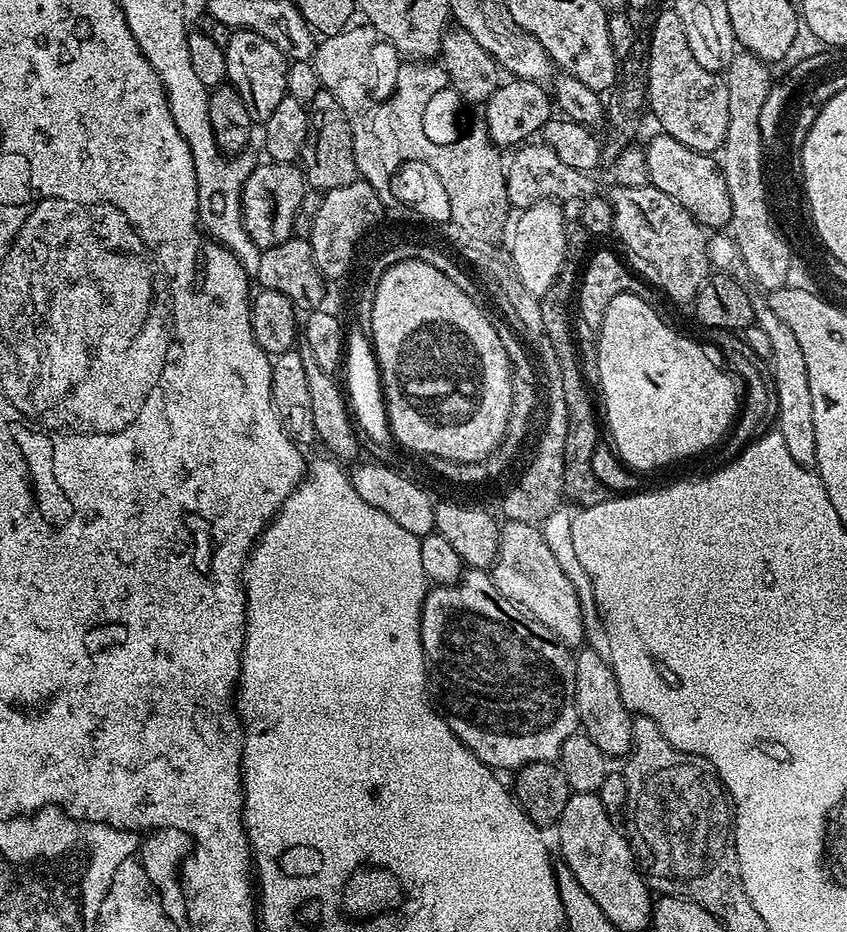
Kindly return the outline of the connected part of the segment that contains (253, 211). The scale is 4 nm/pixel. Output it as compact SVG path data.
M257 163L256 169L244 183L240 209L246 234L250 234L250 238L260 249L273 248L293 239L294 214L302 202L305 191L304 173L296 164Z

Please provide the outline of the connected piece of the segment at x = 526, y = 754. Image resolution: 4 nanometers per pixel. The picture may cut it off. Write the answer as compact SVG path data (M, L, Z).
M468 570L461 576L460 581L450 586L432 586L424 595L424 605L420 611L420 641L422 642L422 650L424 651L424 662L428 669L428 694L431 703L434 705L438 715L443 718L444 722L450 726L450 730L454 730L454 734L459 738L473 754L475 754L483 764L488 765L493 770L499 768L512 768L511 770L519 770L525 764L533 764L534 762L552 762L560 755L560 747L562 742L566 742L566 738L570 738L578 731L578 721L576 719L576 703L574 702L574 652L568 648L562 641L554 635L546 626L542 626L542 622L538 622L533 616L528 615L524 609L518 607L514 602L510 602L510 598L506 598L502 594L502 590L498 590L498 586L494 586L491 575L484 570Z

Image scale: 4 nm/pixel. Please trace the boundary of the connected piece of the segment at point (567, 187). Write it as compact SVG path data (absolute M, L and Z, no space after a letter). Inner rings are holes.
M528 142L517 147L515 152L516 157L512 161L510 159L507 161L504 173L508 203L513 209L530 208L539 200L579 201L581 198L593 195L593 177L589 173L574 170L574 166L566 166L566 162L558 158L558 154L550 145L543 142Z

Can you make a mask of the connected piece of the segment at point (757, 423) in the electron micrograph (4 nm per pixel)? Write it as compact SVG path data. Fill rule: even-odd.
M714 328L707 333L708 340L724 355L723 363L738 377L739 383L744 383L742 392L742 407L738 412L738 419L723 445L725 457L735 458L740 455L741 451L748 447L754 440L759 440L765 432L769 431L775 425L776 411L778 410L778 398L776 397L776 387L772 381L771 367L750 346L744 341L743 335L728 332L725 328Z

